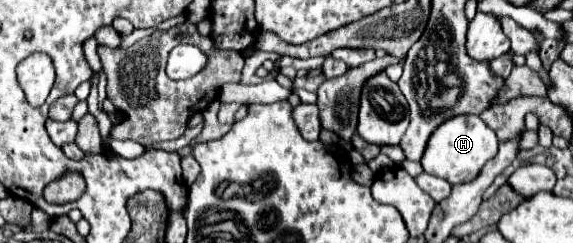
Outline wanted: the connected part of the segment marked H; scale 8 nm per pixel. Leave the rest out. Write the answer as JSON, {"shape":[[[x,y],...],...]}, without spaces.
{"shape":[[[460,115],[444,121],[444,125],[440,125],[436,133],[432,133],[428,149],[422,157],[422,167],[430,175],[446,179],[450,185],[460,185],[474,181],[480,175],[486,161],[490,161],[496,155],[496,151],[496,133],[492,133],[492,129],[478,115]]]}

